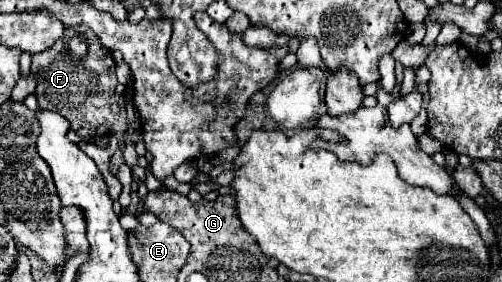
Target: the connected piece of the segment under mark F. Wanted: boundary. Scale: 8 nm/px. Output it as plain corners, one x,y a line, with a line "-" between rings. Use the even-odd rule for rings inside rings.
71,27
65,29
63,39
49,47
47,51
33,53
31,55
31,71
37,77
37,89
35,95
39,99
39,107
47,111
57,111
65,119
69,119
71,129
81,135
81,139
93,139
95,135
105,133
117,133
119,147
123,147
123,131
127,129
125,111
113,111
111,107
117,103
115,87
115,61
107,47
103,47
95,33
91,33
87,27
-
73,37
83,37
89,43
89,51
81,59
73,59
67,51
67,43

